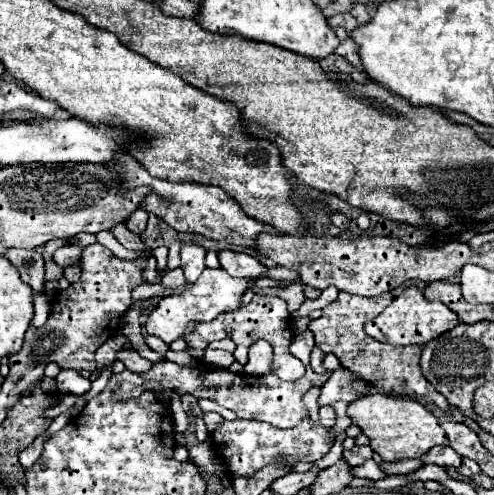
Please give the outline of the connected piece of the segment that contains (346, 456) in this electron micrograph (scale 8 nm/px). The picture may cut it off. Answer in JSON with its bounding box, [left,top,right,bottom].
[342,445,372,467]

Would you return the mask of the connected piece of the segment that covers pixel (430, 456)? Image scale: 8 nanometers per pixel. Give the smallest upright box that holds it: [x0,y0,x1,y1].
[422,447,462,467]

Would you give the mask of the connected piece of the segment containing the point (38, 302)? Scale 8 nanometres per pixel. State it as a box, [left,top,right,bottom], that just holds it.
[31,293,51,328]

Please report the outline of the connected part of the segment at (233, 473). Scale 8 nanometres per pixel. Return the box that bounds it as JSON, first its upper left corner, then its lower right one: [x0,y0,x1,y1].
[212,419,332,477]

